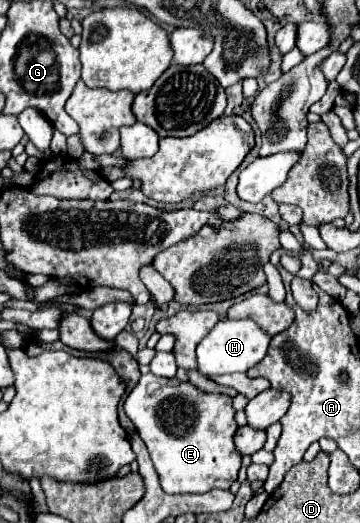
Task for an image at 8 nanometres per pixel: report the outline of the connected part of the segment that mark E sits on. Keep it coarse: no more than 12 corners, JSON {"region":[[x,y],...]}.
{"region":[[144,374],[124,412],[166,494],[228,490],[230,396]]}

